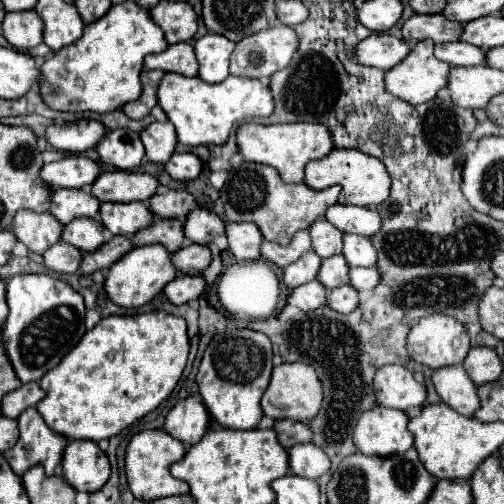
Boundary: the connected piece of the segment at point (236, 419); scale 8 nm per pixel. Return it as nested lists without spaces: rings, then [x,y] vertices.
[[[234,328],[216,334],[204,350],[196,384],[210,416],[232,430],[254,430],[262,420],[260,398],[272,374],[272,344],[268,336],[250,328]]]

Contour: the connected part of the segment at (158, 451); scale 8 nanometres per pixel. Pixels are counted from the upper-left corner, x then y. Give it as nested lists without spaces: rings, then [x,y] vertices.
[[[142,430],[134,434],[126,446],[126,478],[128,478],[130,492],[144,502],[164,498],[164,496],[188,494],[188,484],[170,476],[170,464],[180,460],[184,454],[186,454],[184,444],[168,436],[168,432],[164,430]]]

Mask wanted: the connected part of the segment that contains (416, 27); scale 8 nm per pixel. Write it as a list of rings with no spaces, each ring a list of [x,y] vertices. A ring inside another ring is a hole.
[[[414,14],[412,18],[408,18],[402,24],[402,38],[406,42],[410,42],[410,40],[420,42],[424,38],[434,40],[436,44],[454,42],[460,38],[460,28],[462,28],[462,24],[456,24],[440,14],[426,14],[426,16]]]

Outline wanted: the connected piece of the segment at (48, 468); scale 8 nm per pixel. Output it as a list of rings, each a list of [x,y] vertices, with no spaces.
[[[28,408],[20,414],[18,430],[20,438],[16,446],[4,452],[4,458],[8,460],[14,474],[22,476],[26,470],[40,464],[46,476],[56,476],[68,440],[46,428],[36,408]]]

